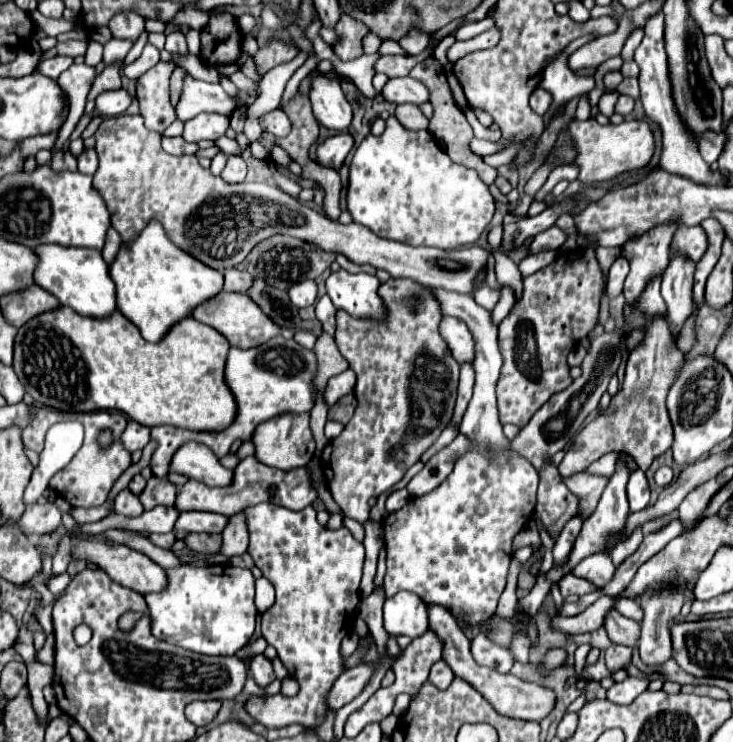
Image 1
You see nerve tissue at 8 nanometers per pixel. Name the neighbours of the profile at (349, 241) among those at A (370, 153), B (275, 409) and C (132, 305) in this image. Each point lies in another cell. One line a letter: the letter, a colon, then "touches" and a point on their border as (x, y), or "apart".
A: touches (407, 243)
B: apart
C: touches (175, 245)

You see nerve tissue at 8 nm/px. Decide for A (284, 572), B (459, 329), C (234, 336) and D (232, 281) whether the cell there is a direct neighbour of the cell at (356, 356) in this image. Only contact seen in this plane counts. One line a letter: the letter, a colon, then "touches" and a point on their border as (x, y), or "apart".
A: touches (362, 569)
B: touches (446, 342)
C: apart
D: apart

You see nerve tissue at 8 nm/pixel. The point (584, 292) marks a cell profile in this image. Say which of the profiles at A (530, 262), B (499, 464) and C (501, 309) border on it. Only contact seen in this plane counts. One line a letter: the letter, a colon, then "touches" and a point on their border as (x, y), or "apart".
A: touches (542, 268)
B: touches (498, 376)
C: touches (508, 312)

